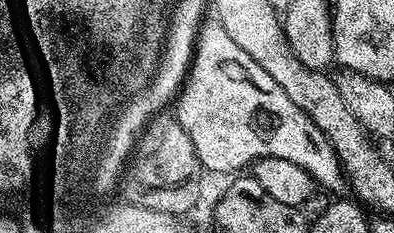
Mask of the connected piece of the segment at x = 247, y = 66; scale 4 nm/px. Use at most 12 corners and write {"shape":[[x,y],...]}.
{"shape":[[220,23],[176,108],[206,173],[259,160],[346,191],[323,130]]}

